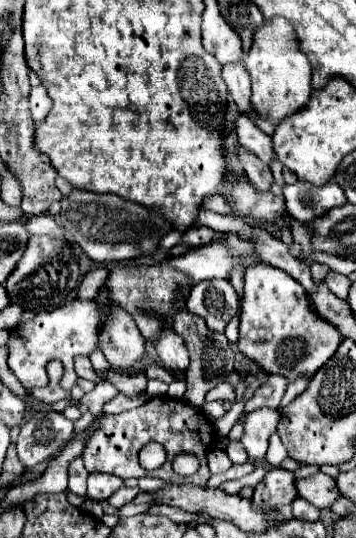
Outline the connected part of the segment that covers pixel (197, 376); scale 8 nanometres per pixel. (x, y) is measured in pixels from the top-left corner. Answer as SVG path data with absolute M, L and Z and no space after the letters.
M177 312L175 318L173 318L173 330L183 336L185 340L185 346L191 354L191 364L189 364L189 370L185 372L185 382L187 382L187 392L183 396L183 400L193 406L193 408L201 408L203 406L203 398L205 394L217 386L219 382L225 380L225 376L229 372L233 372L233 362L235 362L235 354L227 342L227 338L223 334L213 334L207 326L205 326L205 320L203 318L197 318L193 314L187 314L187 312Z

